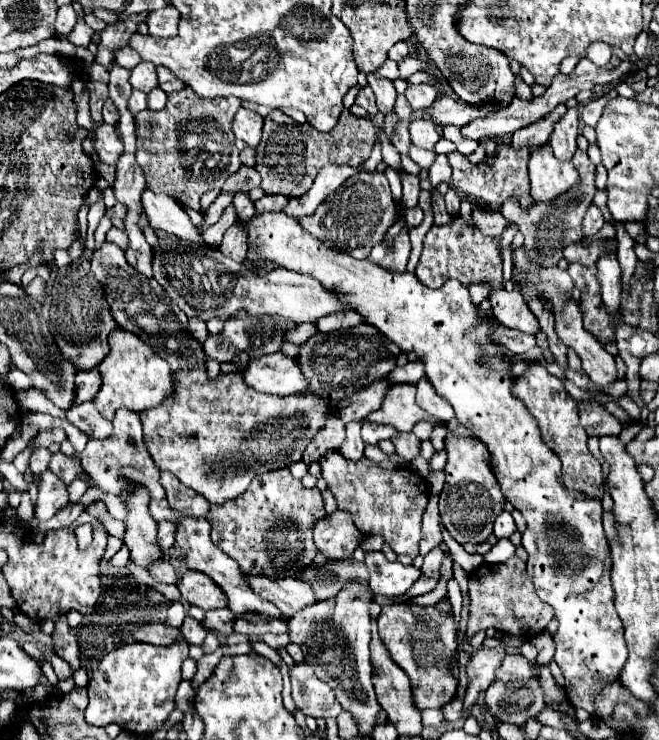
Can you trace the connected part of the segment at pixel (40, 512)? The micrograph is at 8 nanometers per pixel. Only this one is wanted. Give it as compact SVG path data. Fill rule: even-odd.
M42 473L42 483L38 487L38 501L34 505L34 517L40 521L52 519L52 515L68 505L66 485L52 473Z

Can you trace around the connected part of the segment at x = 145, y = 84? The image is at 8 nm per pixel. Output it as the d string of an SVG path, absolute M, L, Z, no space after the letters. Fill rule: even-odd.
M136 65L136 67L132 69L130 83L132 83L134 89L144 91L144 93L150 93L150 91L158 85L154 65Z

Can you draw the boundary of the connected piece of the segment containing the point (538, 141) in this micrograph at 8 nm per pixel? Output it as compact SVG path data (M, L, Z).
M558 105L554 111L550 111L540 121L536 121L532 125L526 125L526 127L522 127L518 131L514 131L512 133L512 145L514 147L544 145L550 139L550 135L552 135L552 129L556 125L556 119L560 119L564 113L566 113L566 105Z

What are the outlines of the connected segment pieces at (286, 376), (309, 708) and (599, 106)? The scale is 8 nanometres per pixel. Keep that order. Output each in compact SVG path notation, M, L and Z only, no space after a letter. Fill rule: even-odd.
M282 353L248 359L248 365L238 373L248 387L260 393L294 395L306 387L306 379L300 373L296 359Z
M296 665L290 679L294 703L304 711L304 715L312 715L316 719L336 719L340 715L342 707L334 699L334 691L314 675L310 665Z
M612 89L610 93L606 93L606 95L602 95L602 97L598 97L598 99L594 99L594 101L588 101L584 107L582 107L582 121L586 123L586 125L596 125L598 123L598 119L600 119L600 115L602 115L602 109L604 109L604 105L612 99L612 97L616 97L618 93L616 93L616 89Z

